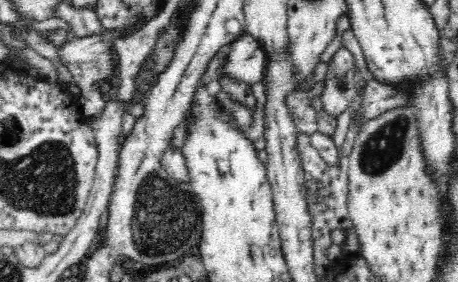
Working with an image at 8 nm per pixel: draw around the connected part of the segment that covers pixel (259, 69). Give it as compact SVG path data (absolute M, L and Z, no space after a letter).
M249 33L240 36L226 47L226 53L227 62L221 68L221 73L229 73L233 79L252 85L264 81L270 53L258 38Z

